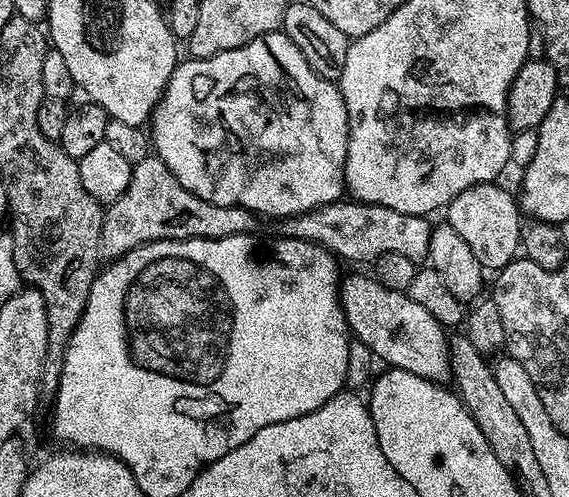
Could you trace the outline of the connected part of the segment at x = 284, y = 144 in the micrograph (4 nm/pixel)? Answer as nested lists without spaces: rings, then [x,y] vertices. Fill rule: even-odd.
[[[271,32],[254,38],[246,46],[226,50],[214,58],[205,60],[193,60],[191,58],[177,63],[172,72],[170,82],[164,88],[164,97],[158,101],[155,112],[150,121],[150,144],[155,155],[161,162],[198,198],[202,198],[211,204],[218,206],[238,206],[251,212],[264,216],[301,216],[312,208],[322,208],[326,204],[335,204],[345,195],[344,163],[346,162],[346,150],[348,149],[348,111],[344,105],[344,99],[339,87],[333,81],[322,78],[310,70],[306,58],[302,58],[302,50],[290,42],[290,38],[283,32]]]

